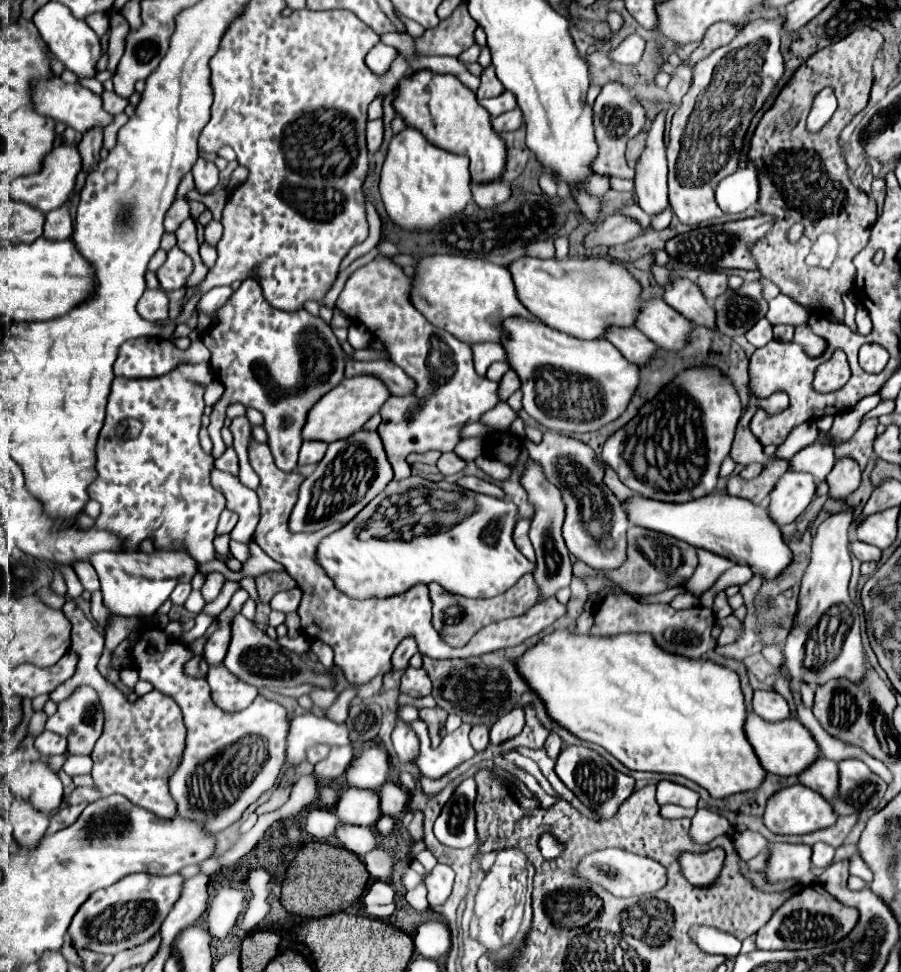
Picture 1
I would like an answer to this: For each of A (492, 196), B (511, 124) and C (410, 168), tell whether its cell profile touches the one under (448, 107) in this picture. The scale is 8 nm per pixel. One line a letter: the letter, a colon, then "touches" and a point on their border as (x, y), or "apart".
A: touches (486, 182)
B: touches (493, 127)
C: touches (444, 149)

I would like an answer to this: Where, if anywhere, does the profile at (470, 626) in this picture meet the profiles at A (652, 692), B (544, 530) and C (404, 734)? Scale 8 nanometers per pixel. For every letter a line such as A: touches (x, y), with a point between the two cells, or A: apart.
A: apart
B: touches (536, 585)
C: apart

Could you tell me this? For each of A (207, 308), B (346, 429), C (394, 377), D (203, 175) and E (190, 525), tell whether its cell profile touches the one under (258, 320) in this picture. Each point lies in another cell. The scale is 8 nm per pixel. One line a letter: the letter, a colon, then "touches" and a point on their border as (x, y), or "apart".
A: touches (221, 307)
B: touches (313, 406)
C: touches (344, 368)
D: apart
E: touches (212, 370)

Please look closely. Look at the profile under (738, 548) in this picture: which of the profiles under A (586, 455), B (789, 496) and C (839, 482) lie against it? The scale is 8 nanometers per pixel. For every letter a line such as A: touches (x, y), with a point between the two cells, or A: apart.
A: touches (627, 514)
B: touches (771, 516)
C: apart

